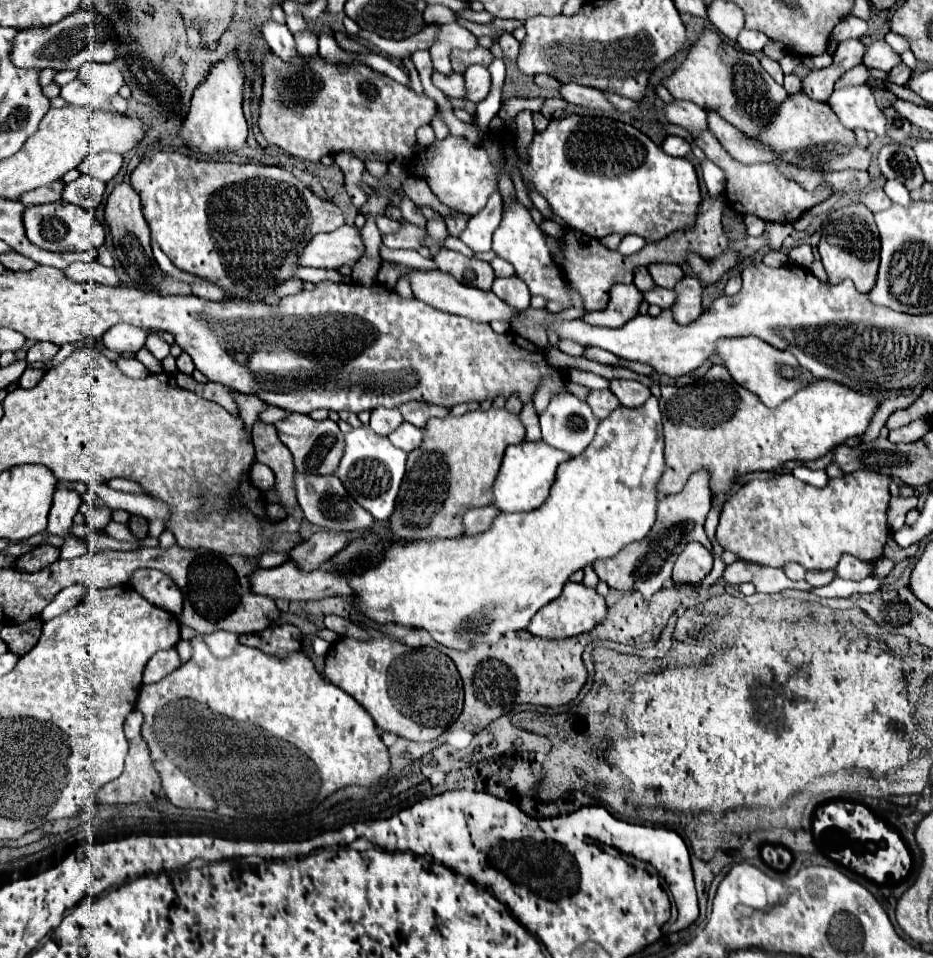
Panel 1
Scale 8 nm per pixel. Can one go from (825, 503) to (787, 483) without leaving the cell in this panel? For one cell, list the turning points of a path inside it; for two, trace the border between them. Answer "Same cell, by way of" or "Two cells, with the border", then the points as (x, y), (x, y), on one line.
Same cell, by way of (802, 493)

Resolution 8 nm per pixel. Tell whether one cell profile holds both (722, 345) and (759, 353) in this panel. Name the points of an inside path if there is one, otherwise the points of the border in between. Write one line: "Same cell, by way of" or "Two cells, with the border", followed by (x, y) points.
Same cell, by way of (743, 351)

